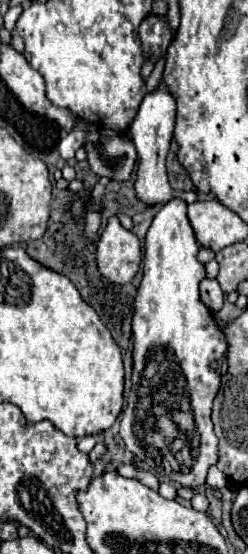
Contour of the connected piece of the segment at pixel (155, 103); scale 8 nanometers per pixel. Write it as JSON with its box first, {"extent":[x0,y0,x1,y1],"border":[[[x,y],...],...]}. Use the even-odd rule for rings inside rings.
{"extent":[132,84,215,204],"border":[[[160,84],[156,92],[146,94],[146,98],[140,104],[140,110],[132,122],[132,142],[138,152],[138,174],[136,174],[136,198],[144,204],[166,204],[170,198],[180,198],[186,203],[215,199],[212,193],[203,194],[193,191],[172,190],[166,174],[166,156],[170,150],[172,130],[174,130],[174,118],[176,118],[176,102],[168,90],[166,84]]]}

